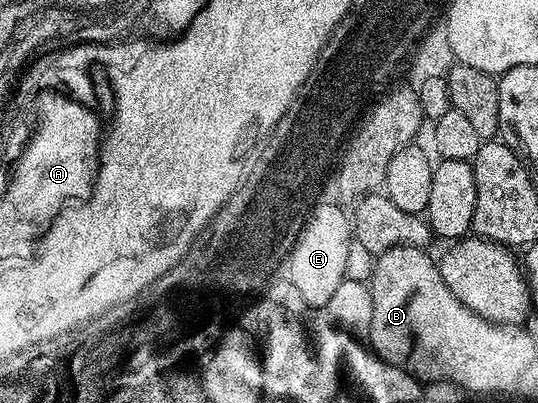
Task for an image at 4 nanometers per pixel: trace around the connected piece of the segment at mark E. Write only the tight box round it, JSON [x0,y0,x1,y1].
[287,203,354,307]

